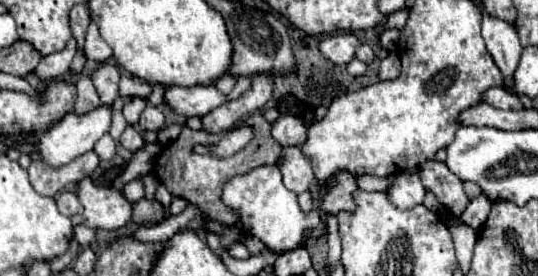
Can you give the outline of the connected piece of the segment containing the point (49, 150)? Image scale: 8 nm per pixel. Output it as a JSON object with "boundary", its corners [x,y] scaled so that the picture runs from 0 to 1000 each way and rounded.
{"boundary":[[[182,384],[182,391],[175,391],[171,406],[164,406],[164,413],[126,413],[123,428],[115,428],[112,442],[104,442],[104,449],[97,449],[93,457],[93,471],[82,486],[82,500],[71,514],[71,522],[63,522],[63,529],[48,529],[45,543],[56,558],[59,543],[71,543],[78,565],[82,565],[82,580],[89,587],[89,594],[97,594],[97,601],[115,601],[115,594],[126,594],[126,587],[134,587],[138,572],[145,572],[145,565],[152,565],[156,551],[167,551],[171,536],[175,536],[175,522],[193,493],[193,486],[201,486],[204,478],[204,457],[208,457],[208,384]]]}

